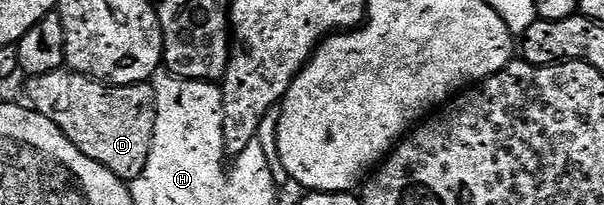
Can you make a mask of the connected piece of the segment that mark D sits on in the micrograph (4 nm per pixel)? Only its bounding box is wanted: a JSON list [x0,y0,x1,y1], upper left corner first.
[26,69,155,179]

